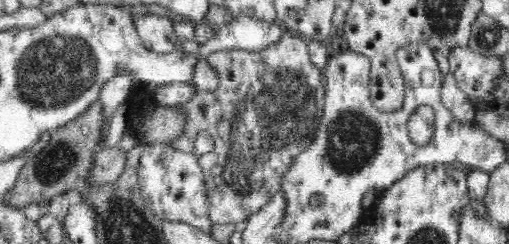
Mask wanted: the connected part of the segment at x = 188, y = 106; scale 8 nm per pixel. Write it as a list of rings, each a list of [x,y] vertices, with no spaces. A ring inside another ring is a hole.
[[[282,28],[279,37],[270,41],[264,49],[244,51],[215,51],[208,62],[217,70],[218,86],[211,90],[197,89],[187,100],[173,105],[183,119],[183,128],[169,143],[174,149],[192,154],[195,137],[199,132],[209,132],[213,138],[213,150],[197,157],[204,174],[208,193],[208,218],[214,224],[246,224],[251,216],[260,212],[269,200],[281,190],[285,177],[300,154],[311,148],[320,131],[324,115],[326,81],[324,69],[312,61],[308,40]]]

